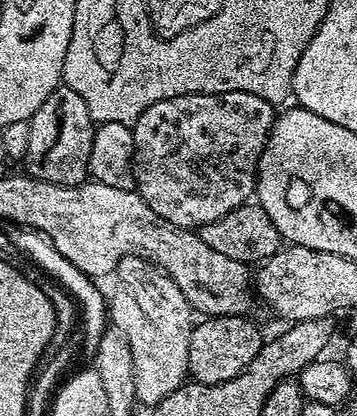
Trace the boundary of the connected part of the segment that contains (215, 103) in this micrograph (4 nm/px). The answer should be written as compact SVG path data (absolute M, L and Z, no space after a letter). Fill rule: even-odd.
M221 92L220 94L182 94L173 96L169 100L157 100L133 123L133 186L143 197L145 204L157 212L169 224L177 224L186 230L195 230L200 226L205 226L211 221L223 218L226 213L233 212L248 199L252 197L255 186L255 172L259 165L259 157L263 155L263 149L267 146L267 139L271 136L271 125L277 117L277 110L272 103L261 100L261 96L253 96L253 92Z

